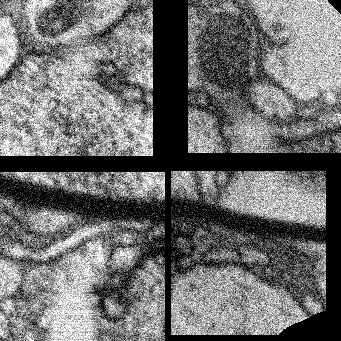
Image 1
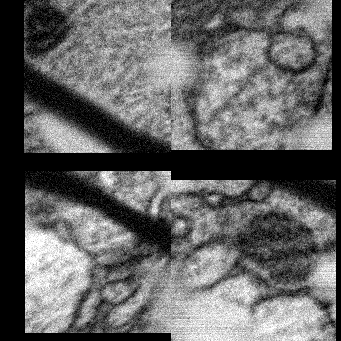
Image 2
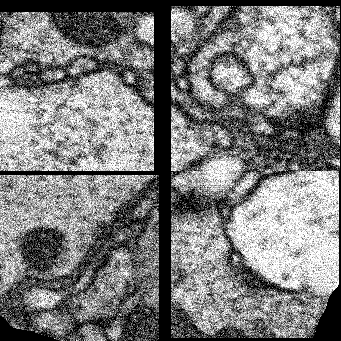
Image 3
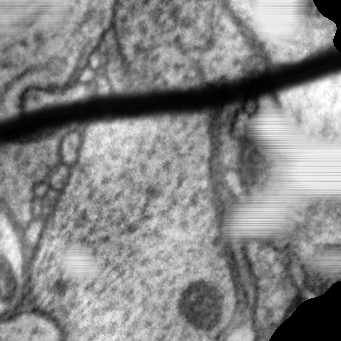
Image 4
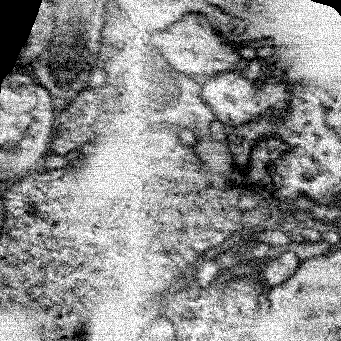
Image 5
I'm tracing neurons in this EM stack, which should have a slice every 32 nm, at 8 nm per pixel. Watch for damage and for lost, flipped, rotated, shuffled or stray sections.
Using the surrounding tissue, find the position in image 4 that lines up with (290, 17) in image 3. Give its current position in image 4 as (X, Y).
(163, 24)

